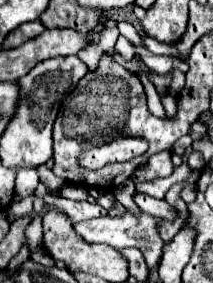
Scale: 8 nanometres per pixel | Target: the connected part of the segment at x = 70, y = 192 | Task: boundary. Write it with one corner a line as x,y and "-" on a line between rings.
65,185
65,187
59,189
57,193
63,195
63,197
67,197
67,199
75,199
75,201
87,199
87,191
85,191
83,187
77,187
77,185

